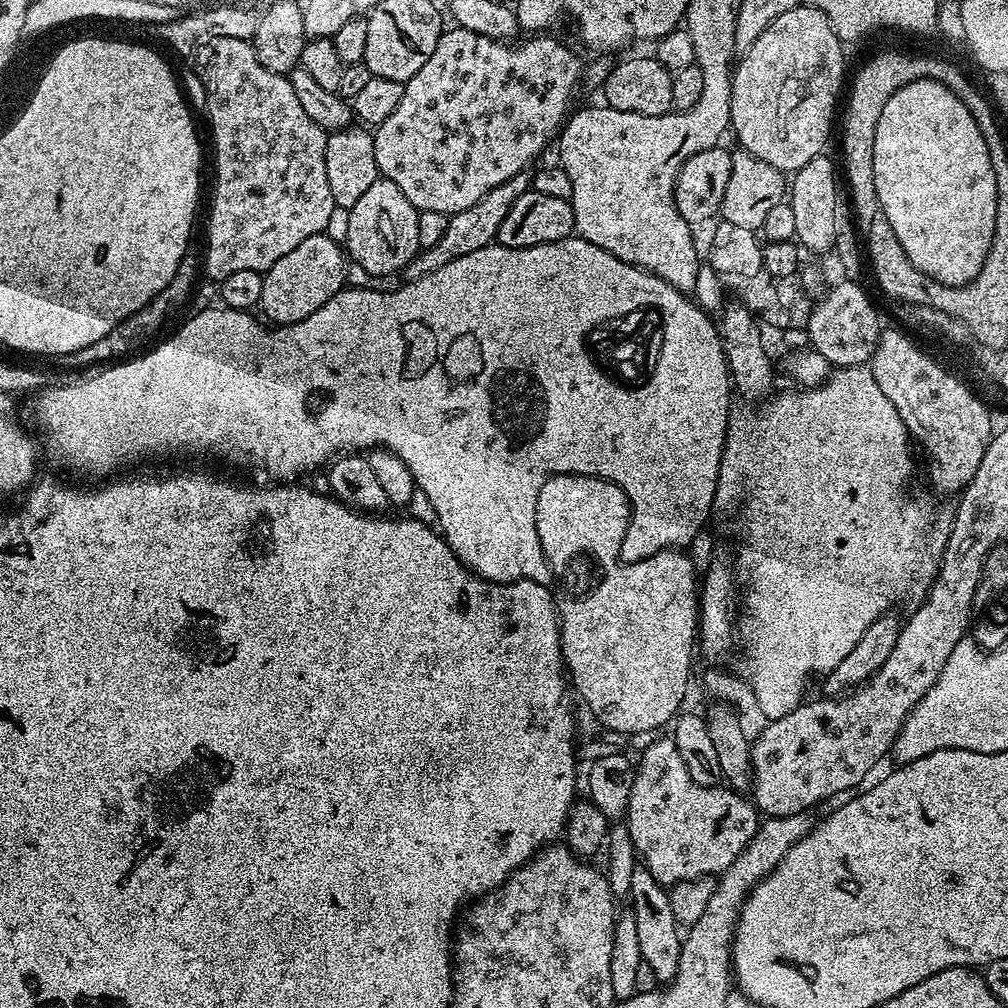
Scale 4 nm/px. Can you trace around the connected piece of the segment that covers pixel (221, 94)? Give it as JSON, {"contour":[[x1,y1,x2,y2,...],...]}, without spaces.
{"contour":[[208,37,195,45,194,59,196,58,196,76,204,87,204,104,208,107,208,124,212,127,212,148,216,151,216,185,212,188,212,209,208,212,208,253,202,256,202,268,208,271,208,276,213,282,226,278,226,274,235,274,238,270,254,270,265,273,278,258,290,254,294,246,306,242,306,238,314,238,324,234,327,222,333,213,336,203,334,194,330,194,330,182,326,179,326,142,329,133,325,132,314,118,306,115,302,105,298,103,298,94,294,94,294,86,287,75,271,73,258,62,255,50,251,43,242,38]]}

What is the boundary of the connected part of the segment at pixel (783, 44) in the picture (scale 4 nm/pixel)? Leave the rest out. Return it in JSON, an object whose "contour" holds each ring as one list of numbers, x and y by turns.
{"contour":[[802,2,794,10,786,10,786,14,778,14,778,18,774,18,774,22,766,26,766,30,762,30,762,34,758,34,758,38,754,38,754,42,739,57,732,74,730,128,733,133,736,131,736,140,740,143,737,145,785,174,802,170,810,158,821,155,827,149,824,147,828,144,828,135,831,132,833,135,834,121,838,116,836,99,839,96,841,99,846,84,844,48,822,10,810,8]]}

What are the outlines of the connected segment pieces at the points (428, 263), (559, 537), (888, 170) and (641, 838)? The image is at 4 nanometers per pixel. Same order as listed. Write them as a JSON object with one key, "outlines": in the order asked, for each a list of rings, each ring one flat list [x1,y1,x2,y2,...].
{"outlines":[[[528,170,514,174,514,178,502,182,502,186,494,186,494,190,490,190,490,194,482,194,482,198,478,198,478,202,474,202,474,206,466,206,466,210,451,213,448,216,446,231,442,233,442,238,438,238,438,242,434,242,434,246,423,249,409,262,408,267,402,273,403,279,405,281,417,280,438,270,438,266,446,266,446,262,454,262,454,258,463,258,466,254,474,254,474,250,482,250,486,245,493,243,498,234,498,226,502,226,502,221,510,211,510,206,514,206,514,202,518,202,522,193,531,189,532,178,533,173]],[[568,473,548,476,535,502,535,530,544,556,554,568,563,557,578,558,580,554,597,556,601,567,608,560,621,557,631,516,631,504,622,488,597,476]],[[915,80,902,90,898,90,886,102,882,115,878,117,878,126,874,130,874,190,878,194,879,211,889,219,894,234,906,250,906,256,913,266,931,279,948,285,950,288,967,286,982,270,982,262,986,262,986,254,990,250,990,242,994,238,994,222,996,221,996,183,994,182,994,166,990,162,990,154,986,150,986,138,982,138,982,130,978,130,978,122,974,122,974,114,966,110,957,96,940,80]],[[670,738,656,740,644,748,639,762,635,765,634,786,630,790,626,813,626,825,633,842,633,850,639,863,660,884,671,886,684,880,701,880,704,876,719,877,738,854,754,838,762,820,757,809,739,791,728,786,707,788,698,786,686,771,686,762,678,754,678,746]]]}

